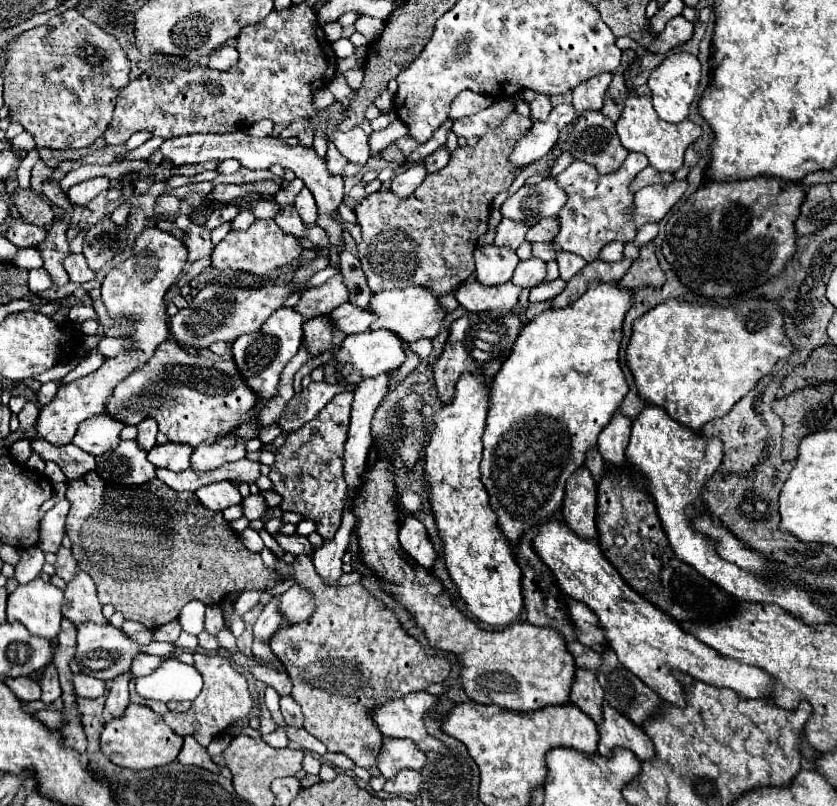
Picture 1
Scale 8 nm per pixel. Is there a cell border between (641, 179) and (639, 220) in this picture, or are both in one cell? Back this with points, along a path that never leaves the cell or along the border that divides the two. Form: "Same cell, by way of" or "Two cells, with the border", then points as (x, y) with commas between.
Two cells, with the border (634, 194), (640, 191), (642, 187), (652, 185), (667, 185), (673, 183), (675, 180)

